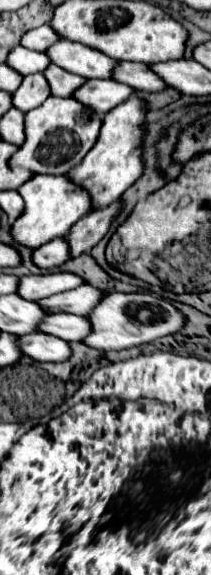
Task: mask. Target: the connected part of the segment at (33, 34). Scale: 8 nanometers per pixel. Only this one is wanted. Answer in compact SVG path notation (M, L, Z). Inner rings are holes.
M43 25L43 27L37 27L37 29L31 29L27 31L23 37L21 37L21 45L27 47L27 49L33 49L33 51L45 51L49 45L53 45L57 41L57 33L49 27L49 25Z

